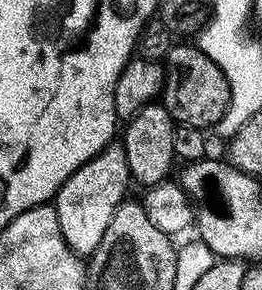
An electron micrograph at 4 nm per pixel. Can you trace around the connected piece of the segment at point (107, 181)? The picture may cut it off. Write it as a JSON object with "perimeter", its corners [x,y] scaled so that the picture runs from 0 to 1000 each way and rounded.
{"perimeter":[[[351,552],[351,569],[344,569],[344,555],[317,562],[317,569],[302,576],[290,593],[282,593],[279,603],[267,607],[260,621],[225,645],[225,652],[214,655],[206,676],[206,710],[221,741],[221,776],[237,790],[237,817],[252,831],[252,845],[290,879],[309,886],[347,886],[366,876],[366,862],[374,859],[374,831],[389,831],[389,803],[405,803],[405,776],[420,776],[420,762],[435,748],[435,734],[458,717],[458,703],[477,697],[485,672],[473,669],[481,669],[489,659],[489,638],[496,638],[492,603],[466,603],[466,597],[458,597],[458,603],[427,603],[427,583],[420,583],[420,597],[412,597],[412,576],[359,576],[359,555]]]}

